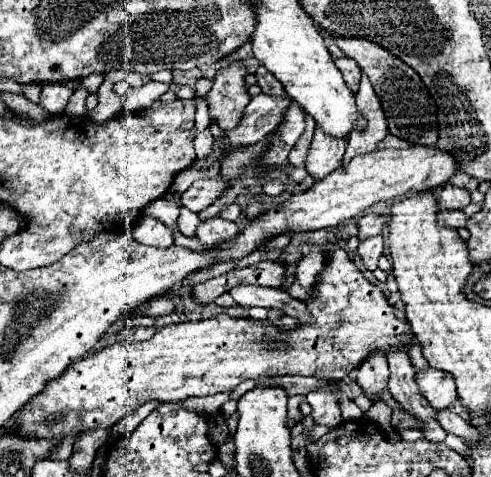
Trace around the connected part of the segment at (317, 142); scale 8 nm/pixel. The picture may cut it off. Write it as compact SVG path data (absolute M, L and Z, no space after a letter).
M321 127L315 129L315 137L311 143L311 151L307 155L307 173L313 179L323 179L337 167L341 167L343 153L347 149L347 137L331 137L321 131Z

